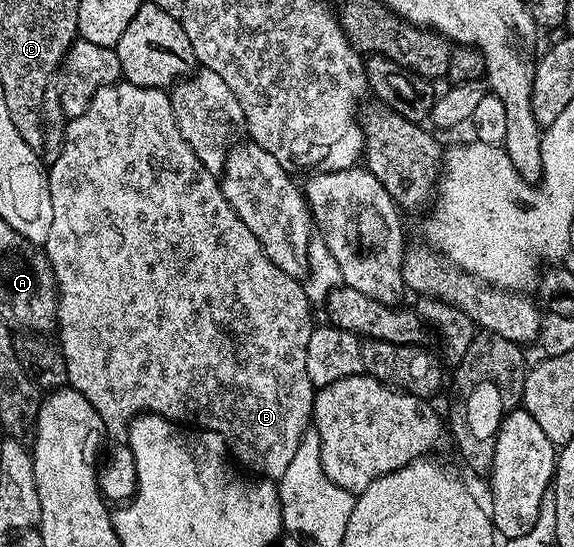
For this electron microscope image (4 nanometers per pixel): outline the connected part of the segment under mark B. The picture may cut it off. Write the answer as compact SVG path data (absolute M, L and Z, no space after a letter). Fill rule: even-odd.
M119 80L112 83L111 86L100 88L96 92L96 96L92 96L92 104L88 104L88 112L84 112L84 116L76 116L67 121L64 148L60 152L60 156L56 156L56 160L49 163L48 166L50 191L52 192L52 228L48 232L48 240L44 243L45 252L52 264L52 272L58 285L58 320L56 323L58 338L56 337L56 342L61 349L68 368L67 383L73 390L80 392L80 396L84 396L84 400L88 400L88 404L92 404L92 408L96 408L96 412L102 421L102 429L109 437L111 434L114 438L125 439L130 429L130 423L138 415L159 414L161 418L168 418L172 422L189 424L194 428L211 430L221 434L226 439L233 461L239 467L247 466L251 470L247 470L251 475L261 476L266 480L277 480L284 476L284 472L288 472L288 464L292 464L292 456L296 456L296 448L300 446L300 440L307 430L311 429L314 417L314 395L316 393L316 387L312 384L312 380L308 380L308 372L306 371L308 368L308 340L314 331L316 319L310 315L312 304L306 295L305 285L301 281L297 282L294 279L305 279L310 272L308 248L312 241L312 235L310 235L310 230L312 234L312 219L310 208L306 204L306 195L300 189L299 183L297 186L290 179L289 172L291 173L283 162L276 160L276 156L272 156L272 152L264 152L264 148L260 148L255 142L238 140L231 145L229 152L226 154L226 163L220 175L220 181L222 181L221 190L218 187L219 179L212 172L208 172L208 168L204 168L204 164L200 164L200 160L196 160L196 152L192 152L192 148L188 148L188 140L184 140L184 136L180 136L180 128L176 128L176 116L172 112L170 95L165 89L144 88L125 80Z

